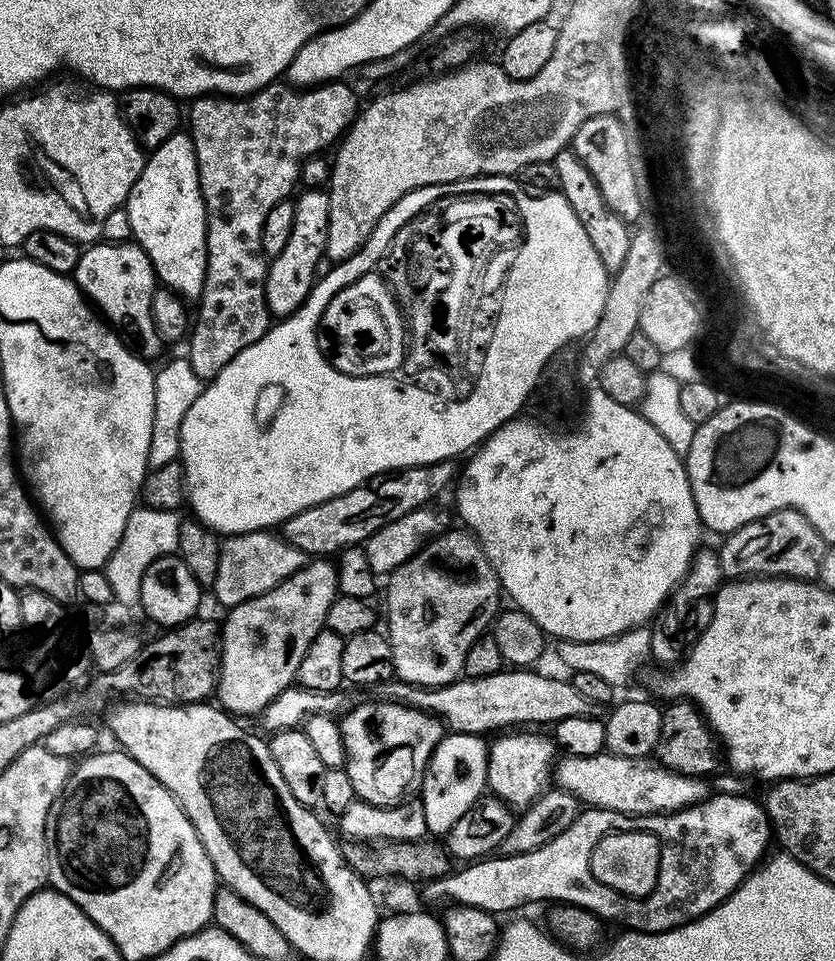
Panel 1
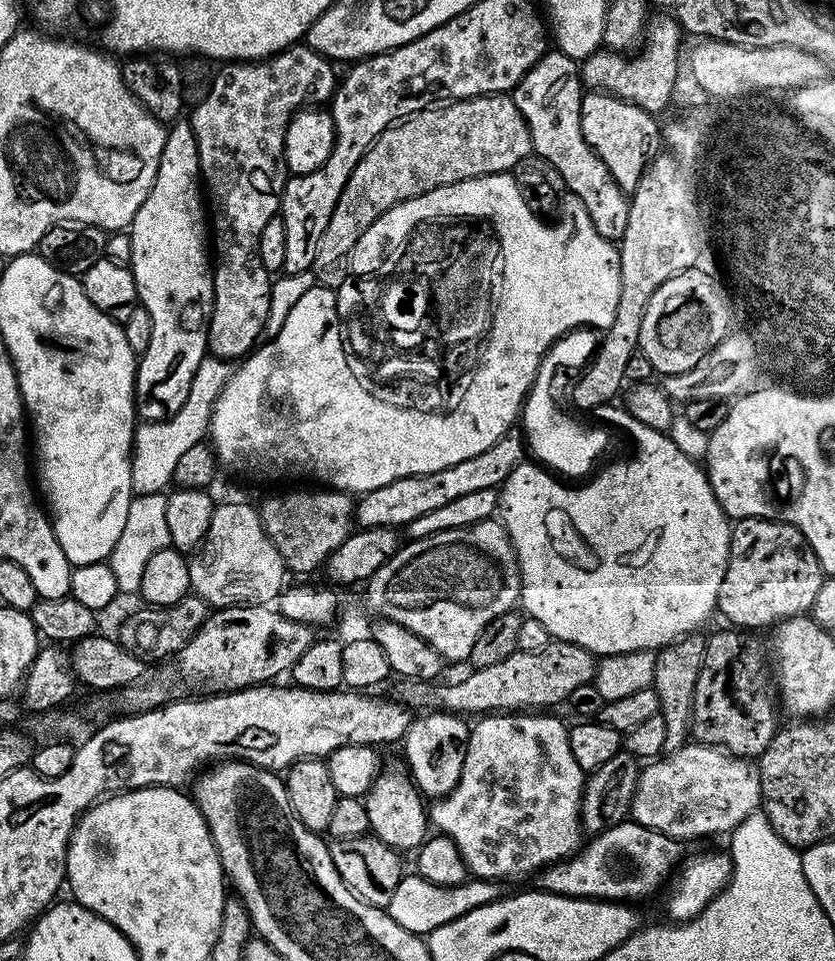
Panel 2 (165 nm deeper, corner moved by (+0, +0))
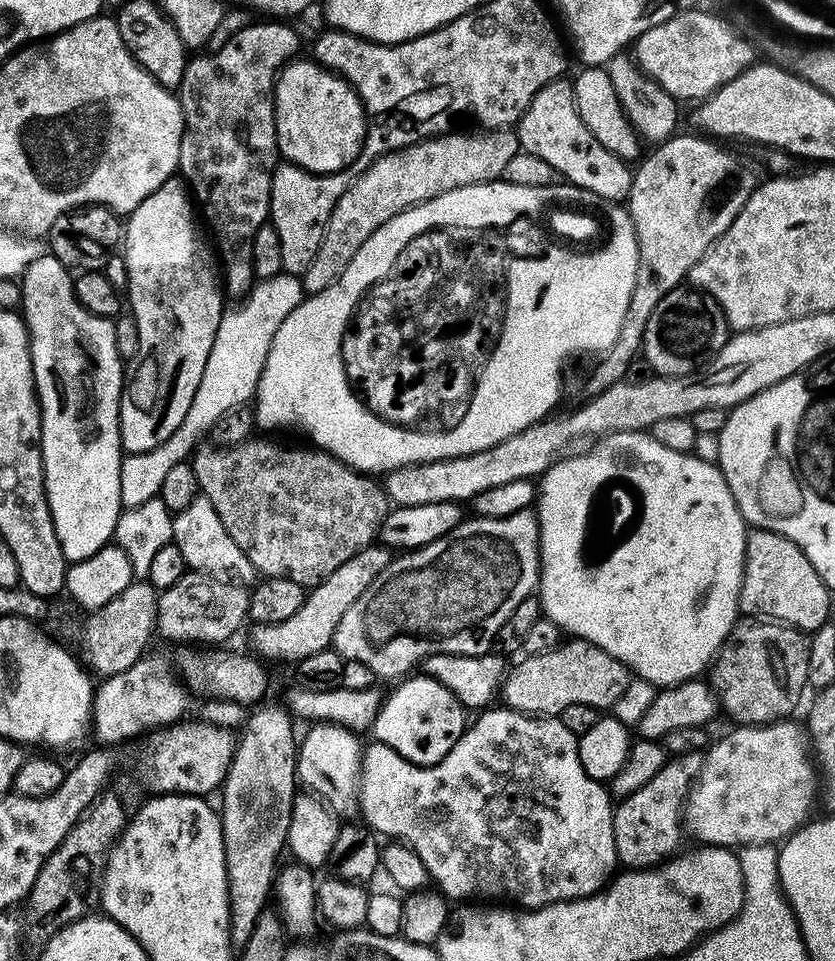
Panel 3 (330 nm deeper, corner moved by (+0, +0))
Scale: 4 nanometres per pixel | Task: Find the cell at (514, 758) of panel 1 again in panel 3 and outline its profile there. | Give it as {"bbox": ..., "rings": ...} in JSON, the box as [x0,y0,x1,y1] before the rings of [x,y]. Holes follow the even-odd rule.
{"bbox":[358,706,618,910],"rings":[[[492,706],[477,716],[480,717],[477,718],[476,725],[473,728],[471,725],[464,731],[450,750],[450,754],[446,754],[446,758],[442,758],[436,764],[415,764],[402,758],[402,754],[398,754],[390,746],[379,742],[372,742],[369,748],[367,745],[363,749],[360,762],[358,810],[360,814],[364,814],[363,823],[381,837],[392,836],[388,838],[395,838],[414,849],[418,858],[422,858],[431,883],[452,902],[511,902],[521,909],[531,910],[545,908],[547,904],[556,904],[560,900],[581,900],[583,896],[593,896],[601,891],[609,879],[608,872],[615,873],[618,868],[612,825],[614,804],[610,799],[609,789],[601,781],[590,778],[586,770],[582,770],[582,762],[578,758],[577,736],[570,734],[570,730],[562,726],[559,718],[529,716],[523,712],[516,712],[513,708]]]}

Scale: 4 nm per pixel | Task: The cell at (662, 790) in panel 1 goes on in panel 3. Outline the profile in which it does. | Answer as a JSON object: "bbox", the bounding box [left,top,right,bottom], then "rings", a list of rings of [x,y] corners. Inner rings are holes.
{"bbox":[683,718,818,849],"rings":[[[789,718],[775,724],[733,727],[733,732],[726,733],[704,752],[704,765],[688,793],[683,818],[687,831],[689,828],[701,845],[731,849],[750,844],[775,845],[776,840],[791,837],[797,828],[804,827],[813,815],[812,807],[818,804],[818,769],[810,755],[805,729],[794,721]]]}

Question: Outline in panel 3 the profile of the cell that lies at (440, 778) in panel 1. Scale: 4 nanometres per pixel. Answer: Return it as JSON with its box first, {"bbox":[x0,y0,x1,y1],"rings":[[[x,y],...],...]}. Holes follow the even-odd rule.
{"bbox":[375,675,466,764],"rings":[[[416,675],[401,679],[397,683],[400,685],[389,696],[387,693],[386,699],[381,703],[380,713],[376,715],[375,739],[390,746],[410,762],[436,764],[446,758],[446,754],[450,754],[458,738],[466,731],[466,709],[458,697],[446,690],[446,686],[429,676]]]}

